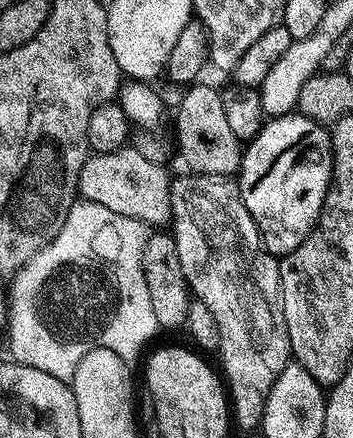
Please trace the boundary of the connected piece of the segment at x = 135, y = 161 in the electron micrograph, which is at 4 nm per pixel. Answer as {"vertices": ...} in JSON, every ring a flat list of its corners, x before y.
{"vertices":[[128,145,113,153,88,154,79,174,78,194,86,202,105,205,121,217,133,217,148,225,163,225,171,217,171,179,160,164,147,160,139,149]]}

